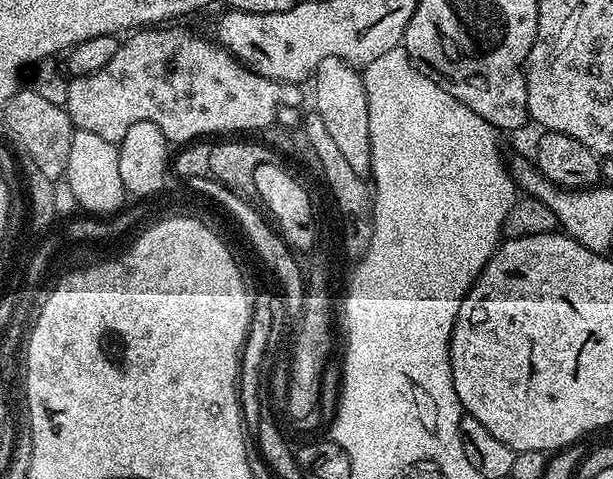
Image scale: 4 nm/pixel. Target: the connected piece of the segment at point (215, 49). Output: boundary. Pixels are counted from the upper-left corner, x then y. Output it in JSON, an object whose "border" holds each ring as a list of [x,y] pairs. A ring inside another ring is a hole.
{"border":[[[149,26],[143,30],[136,30],[127,37],[128,40],[119,45],[117,53],[114,54],[110,62],[106,66],[102,66],[100,70],[85,76],[73,76],[68,81],[68,117],[72,120],[73,129],[81,132],[89,132],[90,134],[99,134],[100,137],[106,138],[106,142],[119,146],[122,138],[126,138],[126,130],[130,130],[130,126],[134,126],[134,122],[154,122],[154,126],[158,126],[158,130],[162,130],[162,134],[177,146],[187,145],[189,142],[199,141],[201,138],[215,137],[215,132],[256,132],[259,128],[273,127],[276,124],[276,111],[280,105],[288,102],[296,102],[300,96],[301,89],[296,86],[288,86],[281,84],[278,80],[271,80],[257,72],[251,72],[239,60],[235,60],[228,53],[226,48],[221,48],[215,39],[204,36],[195,36],[192,32],[187,32],[184,28],[176,28],[180,26]]]}

